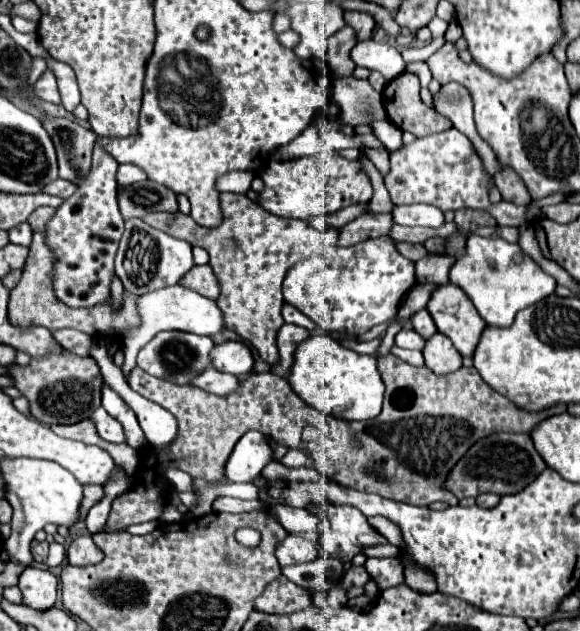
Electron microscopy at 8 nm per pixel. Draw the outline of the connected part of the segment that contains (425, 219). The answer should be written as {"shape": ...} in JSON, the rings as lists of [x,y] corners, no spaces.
{"shape":[[[430,204],[396,206],[392,210],[392,222],[400,226],[430,226],[438,228],[444,224],[444,214]]]}

